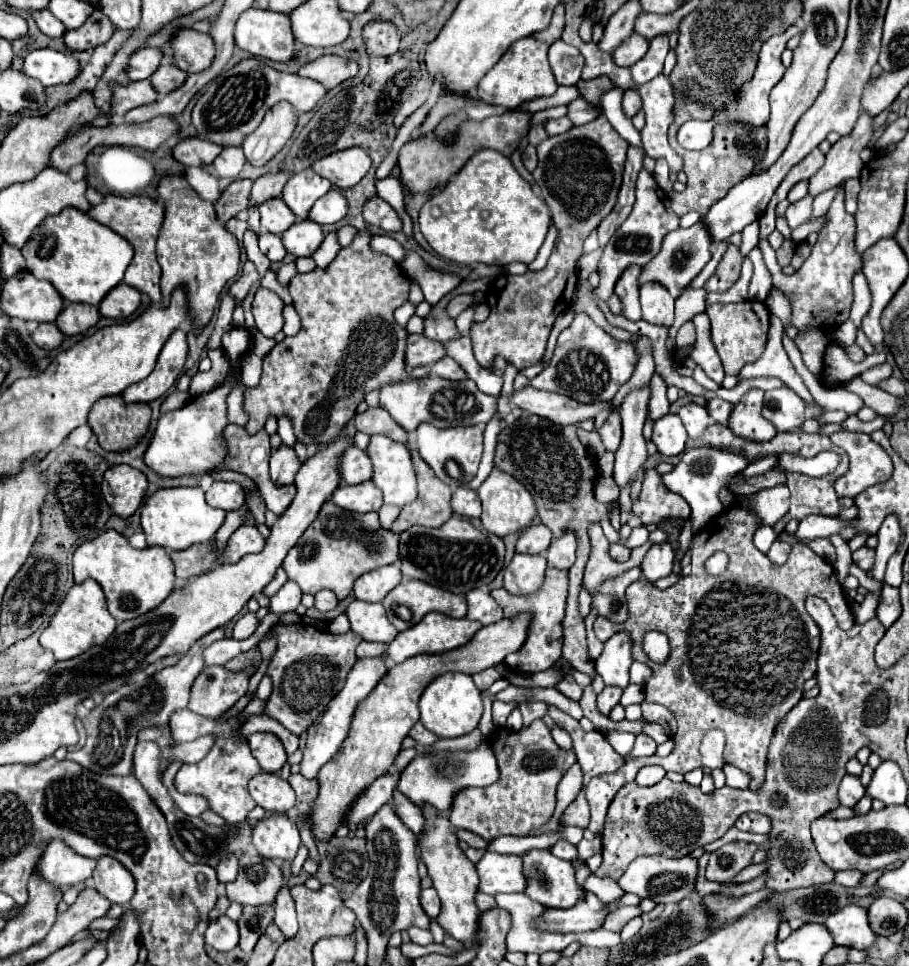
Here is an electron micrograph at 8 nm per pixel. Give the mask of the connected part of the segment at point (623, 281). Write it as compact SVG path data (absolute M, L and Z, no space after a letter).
M629 266L625 274L617 280L615 294L623 300L623 316L629 320L639 320L641 318L641 306L639 306L639 284L637 278L641 274L641 266Z

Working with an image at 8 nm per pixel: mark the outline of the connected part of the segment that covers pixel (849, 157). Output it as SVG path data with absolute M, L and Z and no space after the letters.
M861 112L851 134L841 136L839 142L831 146L825 154L825 164L811 176L809 194L817 196L837 184L857 178L861 174L861 150L865 150L873 140L873 116Z

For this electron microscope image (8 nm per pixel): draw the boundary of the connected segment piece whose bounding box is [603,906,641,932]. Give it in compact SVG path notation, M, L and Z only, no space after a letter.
M623 906L619 908L617 912L613 912L611 916L605 918L605 930L611 930L611 932L621 932L621 928L635 916L639 916L641 910L637 906Z

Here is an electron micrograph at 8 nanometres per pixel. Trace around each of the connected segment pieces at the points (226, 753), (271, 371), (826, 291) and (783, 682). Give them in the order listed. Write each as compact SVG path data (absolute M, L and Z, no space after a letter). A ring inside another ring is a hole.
M189 708L175 710L169 720L169 732L171 738L177 744L193 742L201 736L213 736L213 748L207 752L207 756L201 762L195 764L183 764L175 776L175 788L181 794L201 794L209 800L209 806L215 814L219 814L225 822L237 824L247 818L247 814L255 808L255 802L247 790L249 780L261 772L259 764L255 762L247 740L241 736L239 728L245 724L247 718L243 718L243 712L229 716L229 718L201 718L199 714L193 714Z
M359 230L353 244L341 248L337 258L325 270L315 268L313 272L293 276L289 282L289 294L297 314L301 316L301 330L299 334L275 344L275 348L263 358L261 382L253 388L243 388L243 410L249 418L245 430L255 434L263 428L267 416L289 414L299 442L305 446L327 444L339 436L343 426L353 418L355 408L363 402L367 392L379 390L383 384L409 380L409 372L405 368L407 330L397 326L393 318L393 312L407 302L409 288L411 280L395 260L369 250L369 234L365 234L365 230Z
M837 194L831 208L827 210L825 226L819 232L819 238L809 254L809 258L803 262L801 270L797 270L793 276L787 276L779 270L779 264L775 260L775 250L767 240L759 242L759 248L763 252L763 260L773 276L773 286L781 288L793 306L793 320L791 324L799 330L807 326L817 326L825 332L833 332L849 318L849 308L853 302L851 294L851 278L861 268L861 256L853 250L855 240L855 218L845 212L845 196Z
M729 506L725 508L715 520L707 522L703 530L699 530L691 540L691 556L693 556L693 572L685 578L681 578L677 584L659 590L647 580L637 580L627 590L627 610L629 618L623 624L615 624L605 618L597 618L593 624L595 636L605 642L611 638L617 630L631 632L633 638L633 660L639 660L643 664L653 664L653 678L645 684L645 702L655 702L665 706L677 720L677 732L671 736L675 742L675 748L667 758L629 758L617 772L595 776L585 792L587 802L591 806L591 822L589 830L599 836L603 832L603 822L607 808L617 794L619 788L623 788L627 782L633 782L637 772L647 764L659 764L665 770L671 772L689 772L697 766L701 766L701 752L699 744L705 732L709 730L721 730L727 738L725 744L725 756L727 764L733 764L745 772L751 774L749 790L761 790L765 782L765 764L767 764L767 750L769 742L773 738L775 726L781 722L781 718L801 700L803 684L815 674L817 668L817 650L819 650L819 628L811 620L811 616L805 610L805 598L809 594L821 596L831 606L839 628L849 630L853 622L853 614L849 610L849 604L845 600L843 588L835 578L835 570L829 562L819 558L807 544L795 544L791 550L789 560L783 566L775 566L763 552L759 552L753 544L753 532L757 530L759 520L751 516L745 508ZM723 550L729 554L731 562L725 574L721 576L709 576L703 570L703 562L715 552ZM647 632L663 632L669 638L671 654L663 664L653 662L645 650L643 650L643 638ZM675 674L683 674L683 684L677 682Z

